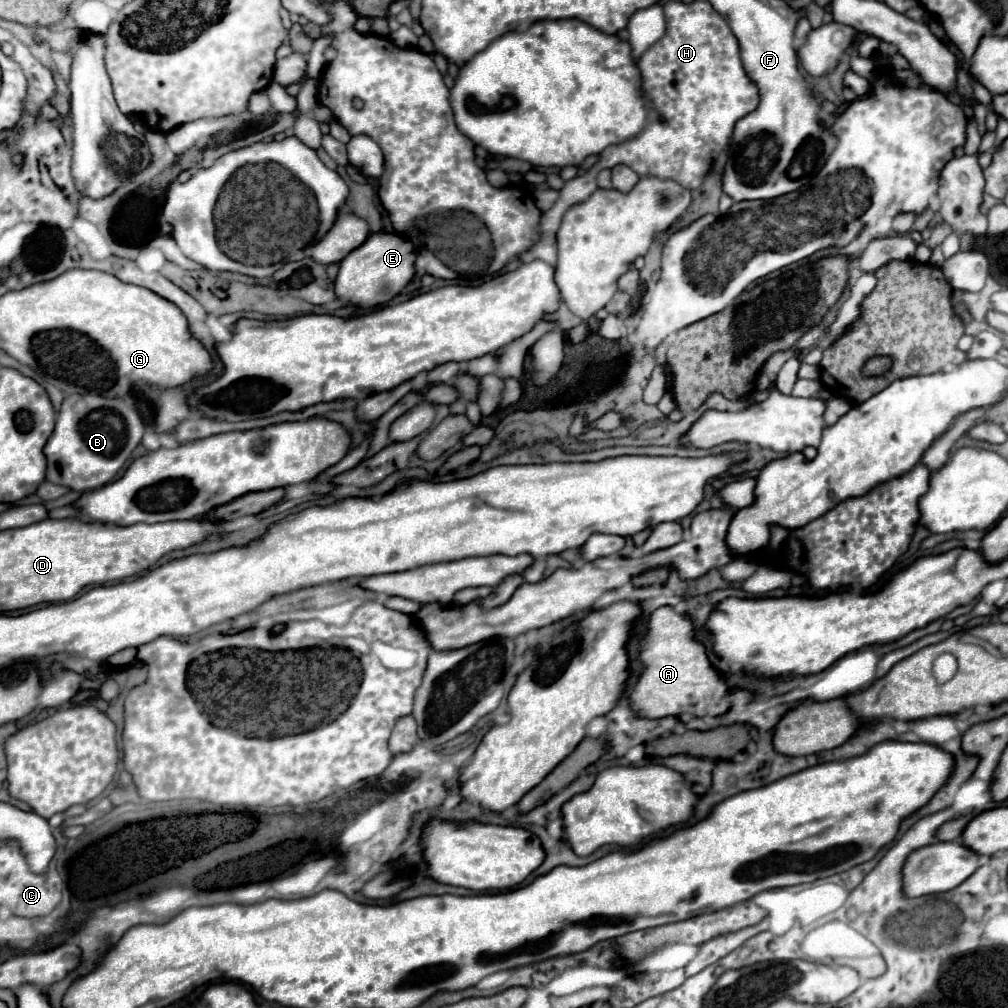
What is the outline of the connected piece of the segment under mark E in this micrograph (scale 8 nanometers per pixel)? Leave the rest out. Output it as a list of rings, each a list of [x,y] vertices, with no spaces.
[[[370,234],[370,238],[360,248],[356,248],[356,252],[350,252],[340,262],[340,272],[334,280],[336,296],[346,306],[354,308],[374,308],[378,304],[390,302],[412,280],[416,260],[414,256],[414,246],[398,234]]]

